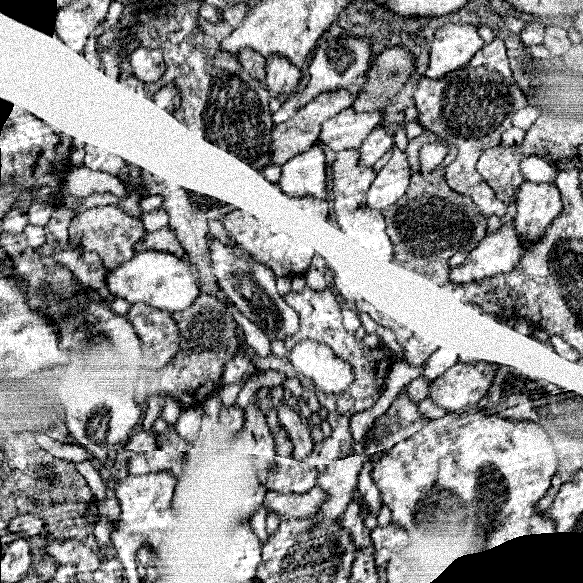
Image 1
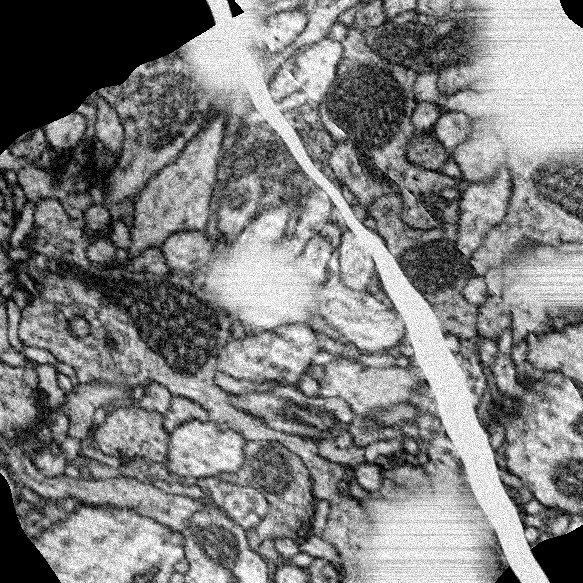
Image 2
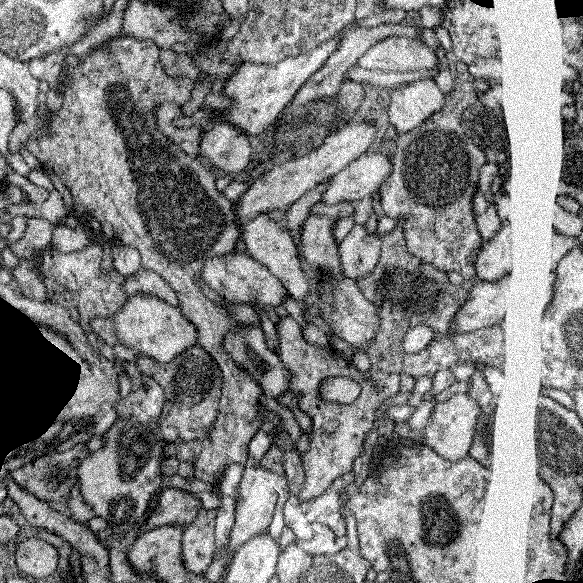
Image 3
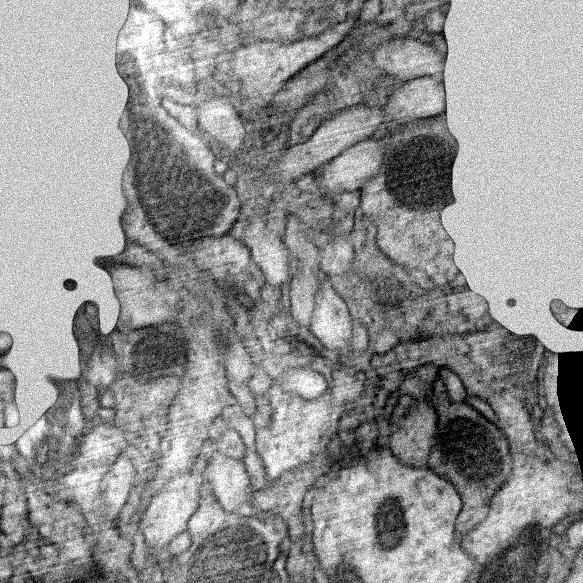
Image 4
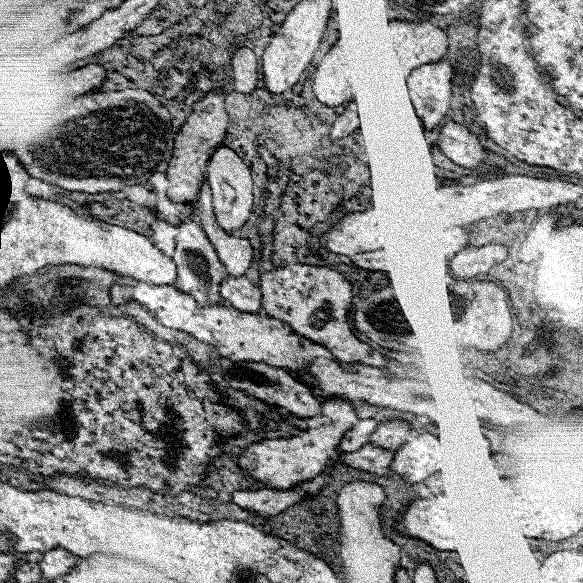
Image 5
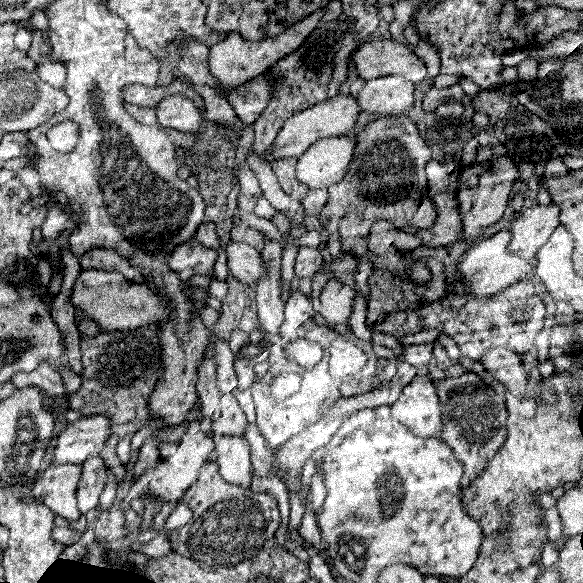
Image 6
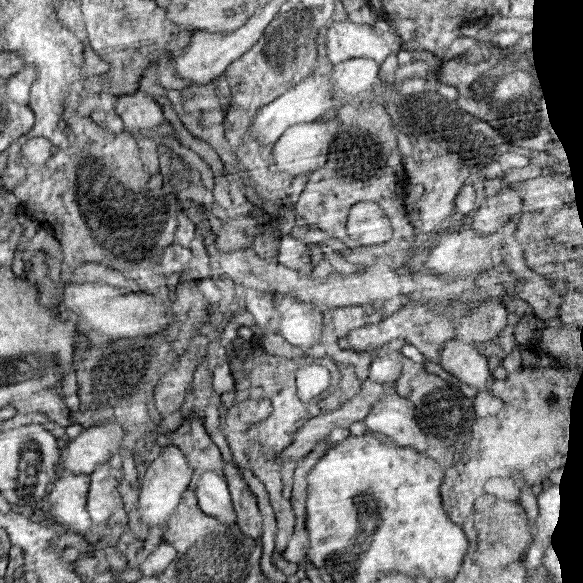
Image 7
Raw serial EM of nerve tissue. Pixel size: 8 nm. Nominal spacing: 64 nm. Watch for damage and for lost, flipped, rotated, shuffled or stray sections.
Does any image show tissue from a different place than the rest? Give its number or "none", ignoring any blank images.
5

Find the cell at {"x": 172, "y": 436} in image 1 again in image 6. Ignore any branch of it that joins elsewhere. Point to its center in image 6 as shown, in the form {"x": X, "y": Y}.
{"x": 92, "y": 484}

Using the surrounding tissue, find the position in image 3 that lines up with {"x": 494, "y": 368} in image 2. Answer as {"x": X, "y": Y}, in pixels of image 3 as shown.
{"x": 386, "y": 411}

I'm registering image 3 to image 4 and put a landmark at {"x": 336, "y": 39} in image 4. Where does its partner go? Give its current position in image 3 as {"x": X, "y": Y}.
{"x": 336, "y": 45}

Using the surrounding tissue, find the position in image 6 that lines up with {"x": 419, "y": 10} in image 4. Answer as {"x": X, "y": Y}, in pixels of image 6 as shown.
{"x": 381, "y": 9}

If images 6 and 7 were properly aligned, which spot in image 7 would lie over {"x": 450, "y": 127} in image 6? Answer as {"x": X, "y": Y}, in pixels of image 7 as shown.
{"x": 417, "y": 103}

